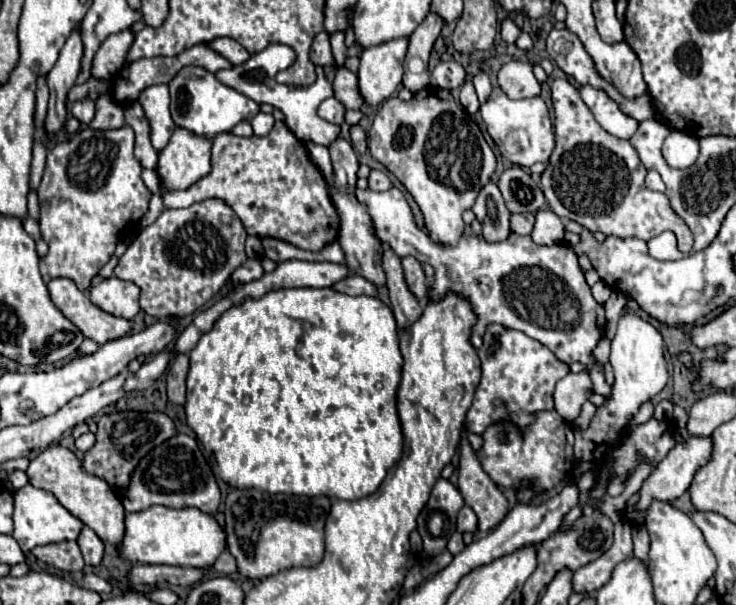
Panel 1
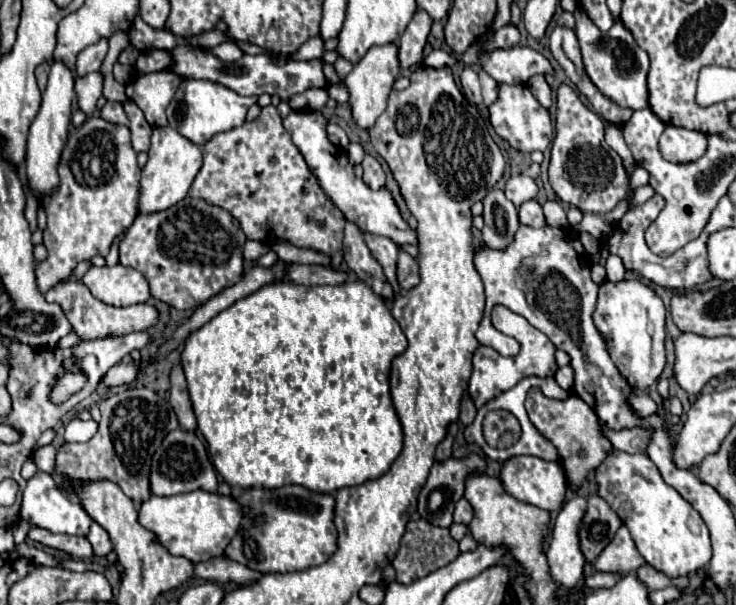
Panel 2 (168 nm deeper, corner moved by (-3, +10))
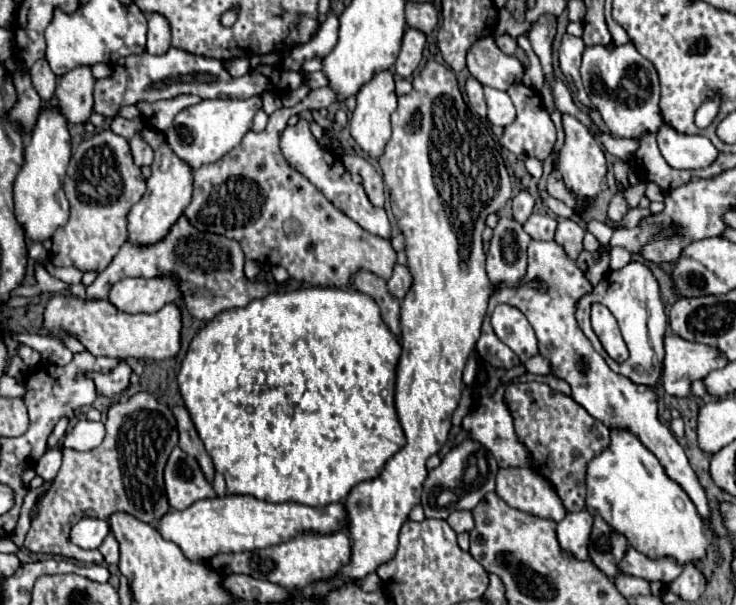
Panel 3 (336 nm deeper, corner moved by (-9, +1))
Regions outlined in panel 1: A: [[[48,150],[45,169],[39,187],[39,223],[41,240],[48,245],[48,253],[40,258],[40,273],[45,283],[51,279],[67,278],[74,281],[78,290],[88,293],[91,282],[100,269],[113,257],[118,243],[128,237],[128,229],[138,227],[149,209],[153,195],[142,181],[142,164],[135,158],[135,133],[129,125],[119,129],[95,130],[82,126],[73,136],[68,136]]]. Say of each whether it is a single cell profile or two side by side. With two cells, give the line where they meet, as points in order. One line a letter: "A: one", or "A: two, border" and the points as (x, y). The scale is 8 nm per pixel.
A: one

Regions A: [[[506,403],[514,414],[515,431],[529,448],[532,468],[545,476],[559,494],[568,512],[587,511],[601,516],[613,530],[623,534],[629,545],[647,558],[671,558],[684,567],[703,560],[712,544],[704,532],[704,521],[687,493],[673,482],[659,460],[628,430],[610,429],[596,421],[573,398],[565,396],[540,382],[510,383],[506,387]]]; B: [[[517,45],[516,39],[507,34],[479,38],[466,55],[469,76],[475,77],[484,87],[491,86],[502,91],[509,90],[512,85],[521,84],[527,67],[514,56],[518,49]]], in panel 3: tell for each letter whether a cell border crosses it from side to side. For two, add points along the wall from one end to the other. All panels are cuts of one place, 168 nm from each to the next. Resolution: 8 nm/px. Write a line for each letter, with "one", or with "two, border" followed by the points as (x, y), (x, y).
A: two, border (610, 429), (609, 445), (586, 468), (585, 509)
B: two, border (494, 36), (494, 41), (504, 51), (513, 55)

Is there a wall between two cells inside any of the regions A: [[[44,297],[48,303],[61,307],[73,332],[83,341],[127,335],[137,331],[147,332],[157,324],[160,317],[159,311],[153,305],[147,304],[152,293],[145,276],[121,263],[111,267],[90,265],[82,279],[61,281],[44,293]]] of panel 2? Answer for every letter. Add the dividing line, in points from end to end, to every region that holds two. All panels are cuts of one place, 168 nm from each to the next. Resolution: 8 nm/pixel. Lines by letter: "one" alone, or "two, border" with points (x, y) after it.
A: two, border (80, 280), (96, 298), (107, 304), (119, 307), (146, 302)

